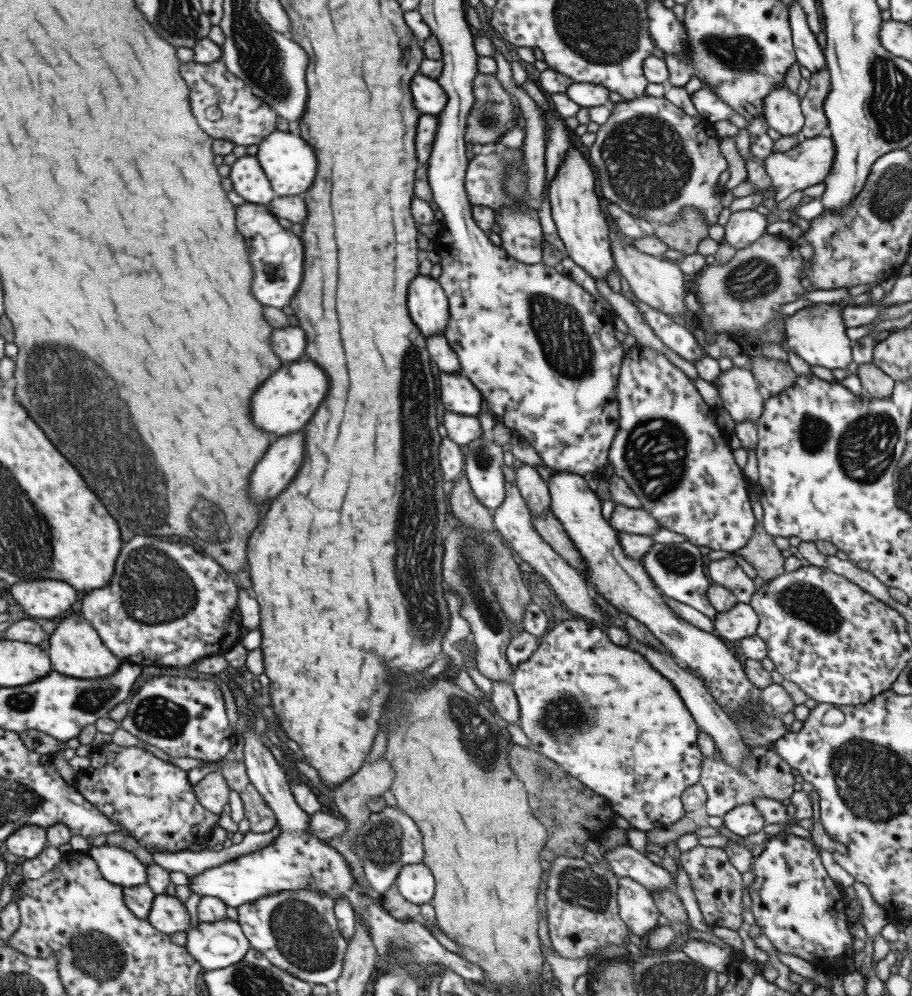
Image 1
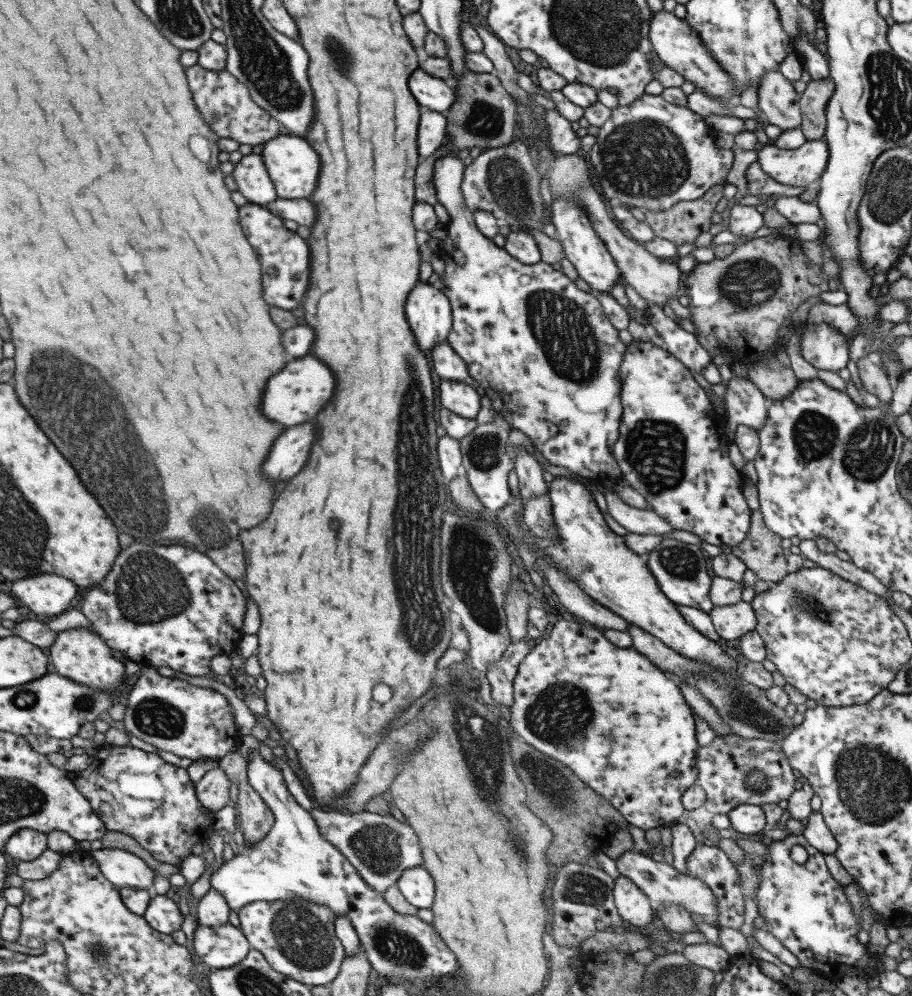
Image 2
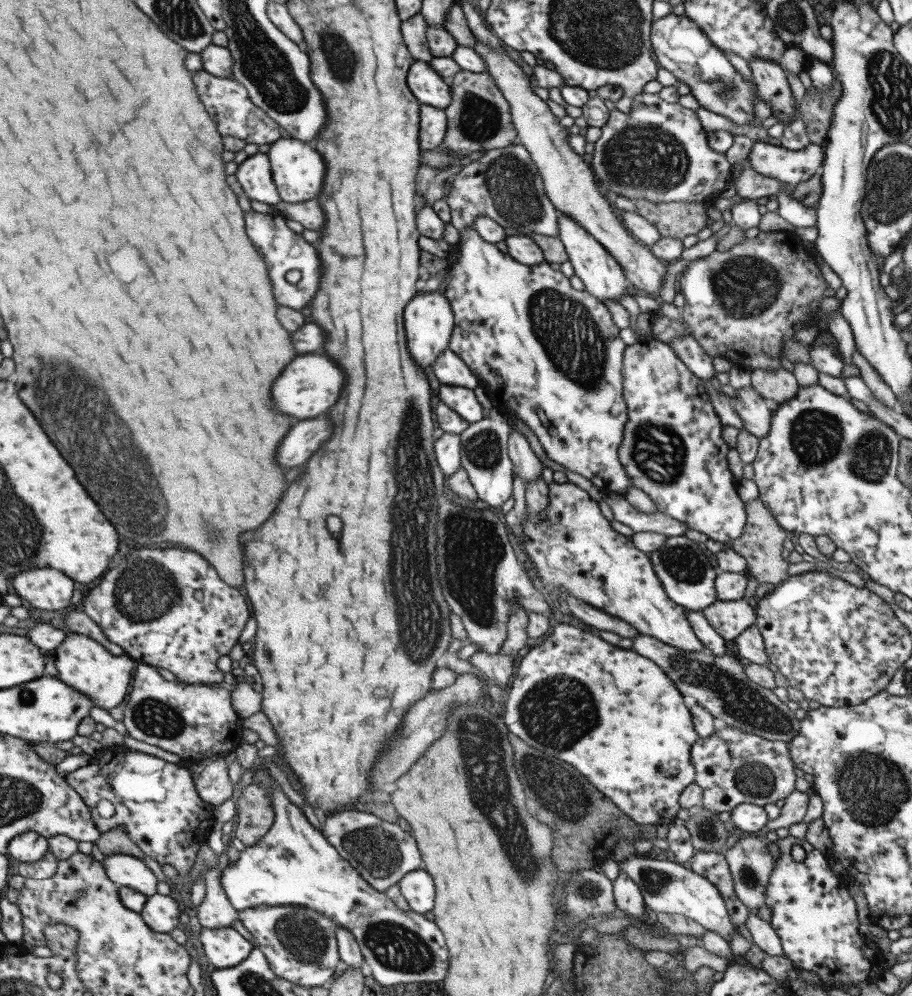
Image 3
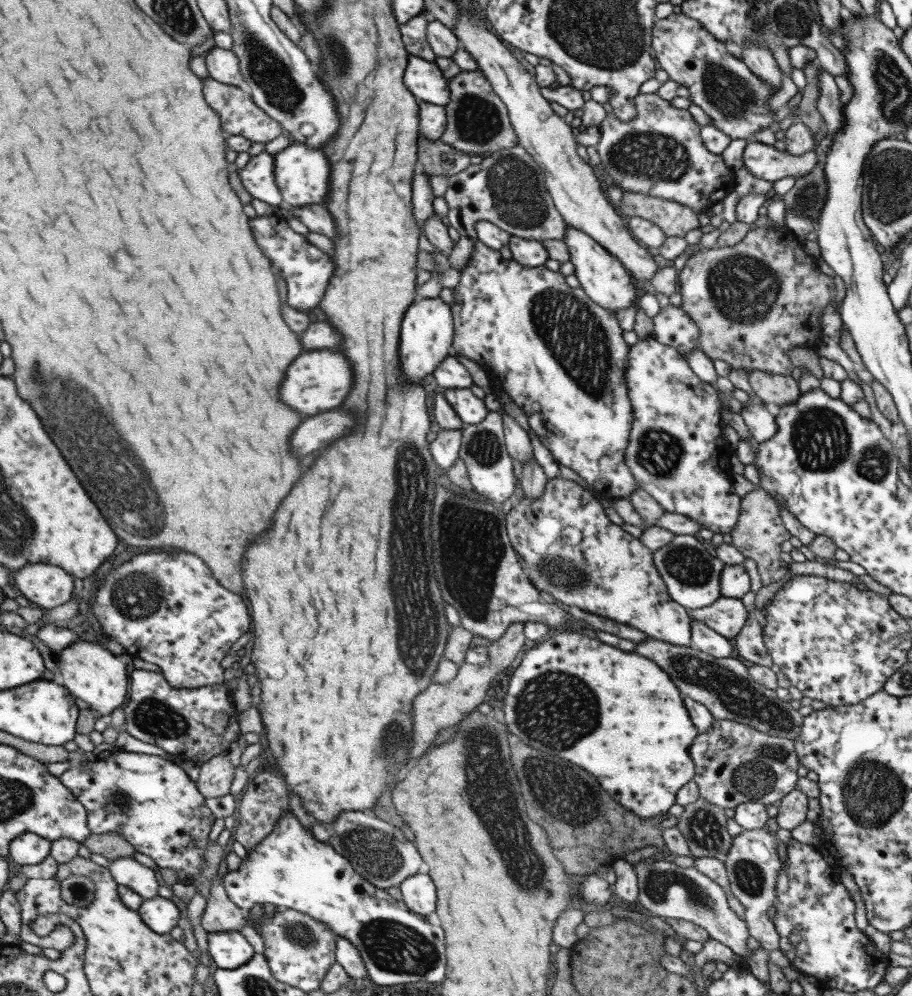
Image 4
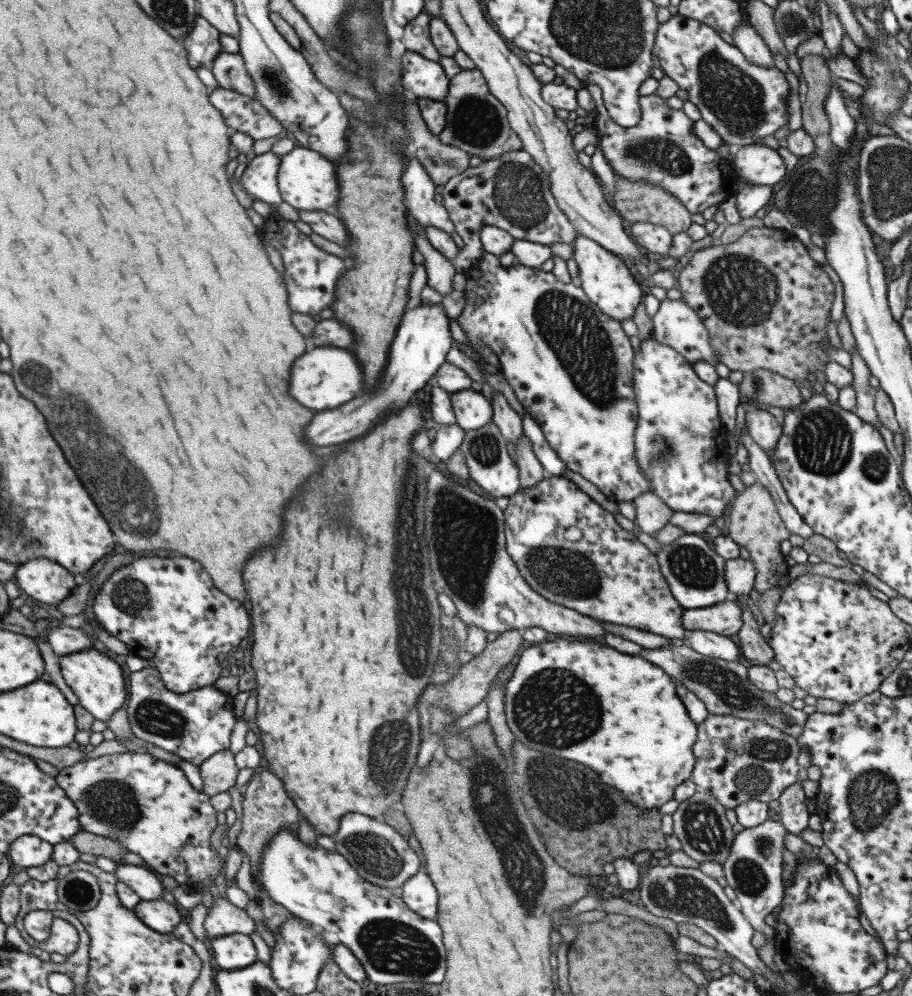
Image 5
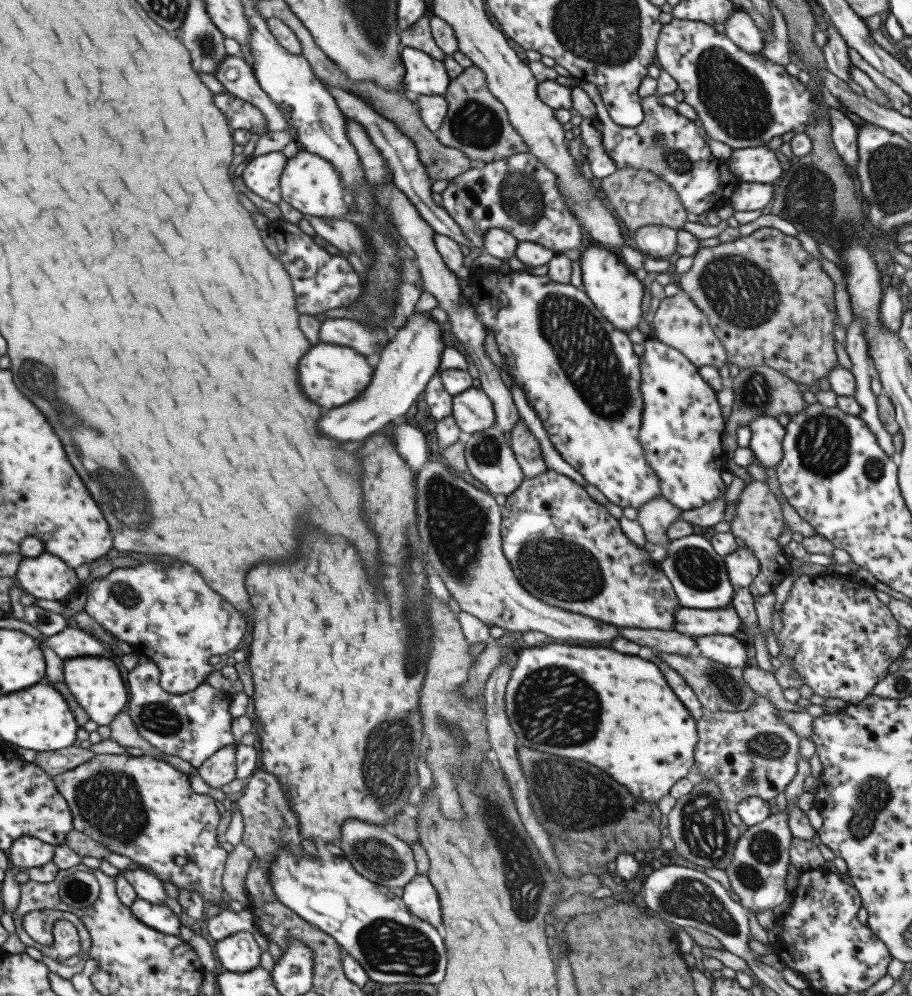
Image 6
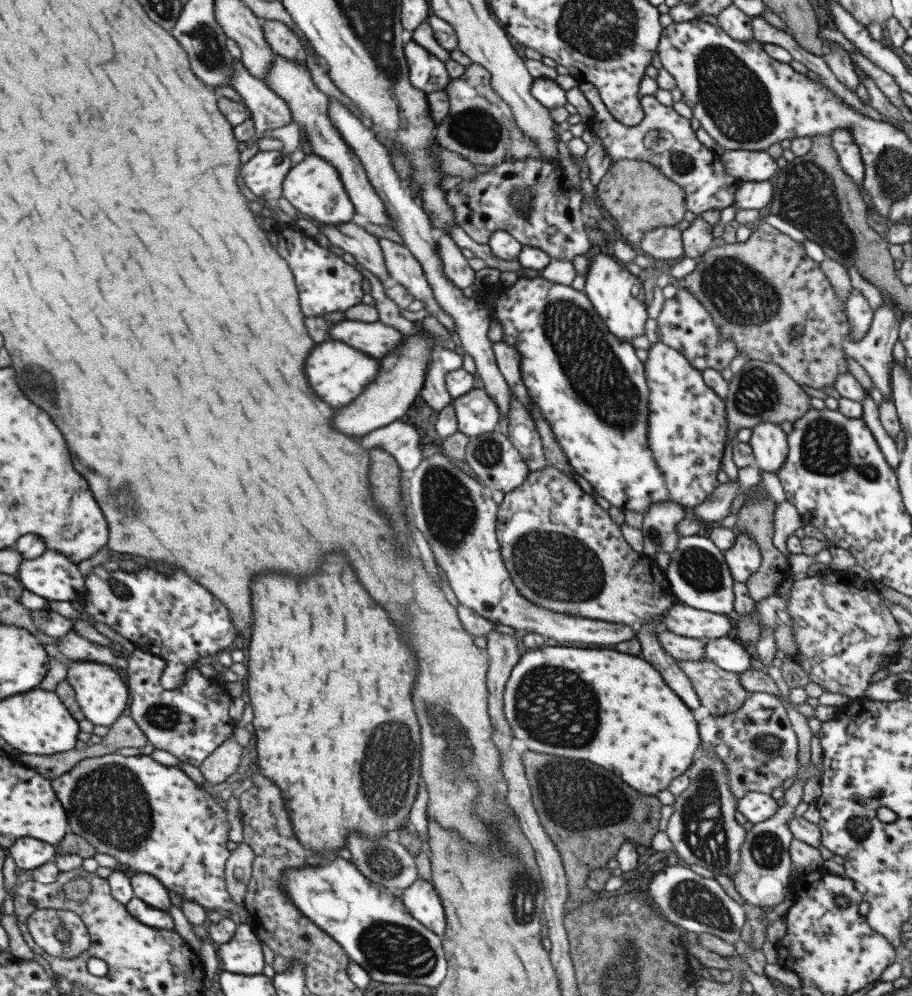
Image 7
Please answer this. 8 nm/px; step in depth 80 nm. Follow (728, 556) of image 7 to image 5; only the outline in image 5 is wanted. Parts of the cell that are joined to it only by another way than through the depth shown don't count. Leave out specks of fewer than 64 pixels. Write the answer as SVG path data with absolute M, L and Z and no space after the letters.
M741 559L724 560L724 583L730 597L748 595L754 588L755 569L752 561Z

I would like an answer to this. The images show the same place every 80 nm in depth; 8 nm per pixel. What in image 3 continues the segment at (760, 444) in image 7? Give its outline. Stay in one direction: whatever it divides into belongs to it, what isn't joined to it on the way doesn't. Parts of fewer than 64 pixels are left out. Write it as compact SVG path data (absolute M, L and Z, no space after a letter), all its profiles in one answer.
M741 388L735 391L735 396L730 401L733 411L737 413L743 423L743 429L755 436L758 440L767 436L771 428L772 406L763 400L753 388Z

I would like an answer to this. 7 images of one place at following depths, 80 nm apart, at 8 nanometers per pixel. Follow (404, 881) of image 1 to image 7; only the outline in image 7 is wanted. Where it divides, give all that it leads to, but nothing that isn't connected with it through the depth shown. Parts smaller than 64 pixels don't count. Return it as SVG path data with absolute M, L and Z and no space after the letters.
M416 879L403 889L399 899L411 918L442 938L446 920L439 897L430 882Z

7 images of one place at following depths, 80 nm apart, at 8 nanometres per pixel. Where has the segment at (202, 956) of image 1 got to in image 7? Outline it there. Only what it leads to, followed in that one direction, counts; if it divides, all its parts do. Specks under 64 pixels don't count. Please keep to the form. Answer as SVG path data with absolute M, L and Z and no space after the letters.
M246 923L237 925L233 936L227 942L218 944L215 953L226 972L243 975L262 973L261 945Z

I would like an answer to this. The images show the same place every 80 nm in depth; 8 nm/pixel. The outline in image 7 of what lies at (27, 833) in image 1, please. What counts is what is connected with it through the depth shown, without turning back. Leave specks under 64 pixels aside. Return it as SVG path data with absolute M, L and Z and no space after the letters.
M21 837L13 842L13 845L6 850L6 853L13 859L18 871L24 869L26 872L30 872L52 861L55 850L55 846L40 842L36 838Z

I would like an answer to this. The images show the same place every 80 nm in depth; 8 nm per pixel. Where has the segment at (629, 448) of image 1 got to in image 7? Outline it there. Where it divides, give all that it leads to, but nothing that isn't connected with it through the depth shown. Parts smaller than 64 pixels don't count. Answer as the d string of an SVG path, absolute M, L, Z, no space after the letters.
M660 341L651 343L647 358L642 363L647 383L647 446L651 451L657 468L662 472L667 495L674 504L694 507L705 501L719 485L715 474L721 464L721 456L727 442L727 421L723 398L715 395L703 383L701 374L691 367L687 359L674 348L665 346Z

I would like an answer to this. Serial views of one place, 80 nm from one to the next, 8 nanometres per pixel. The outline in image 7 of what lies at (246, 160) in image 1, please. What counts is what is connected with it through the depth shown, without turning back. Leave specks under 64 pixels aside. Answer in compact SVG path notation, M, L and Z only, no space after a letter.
M257 151L240 166L240 176L247 188L268 202L275 203L282 194L283 177L291 169L289 155L281 151Z

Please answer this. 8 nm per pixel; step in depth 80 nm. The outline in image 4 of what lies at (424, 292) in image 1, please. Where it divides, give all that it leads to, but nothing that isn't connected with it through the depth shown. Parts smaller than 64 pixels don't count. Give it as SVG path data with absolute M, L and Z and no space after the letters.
M416 298L407 306L400 322L398 355L399 370L403 374L405 384L419 384L427 375L435 371L439 362L451 354L452 345L452 314L450 305L441 298Z

